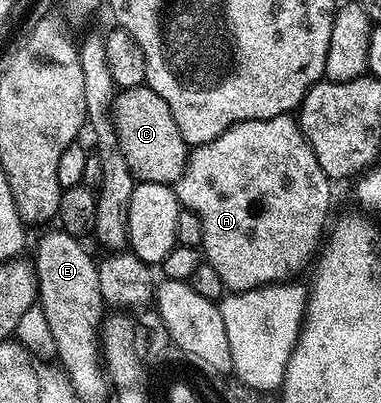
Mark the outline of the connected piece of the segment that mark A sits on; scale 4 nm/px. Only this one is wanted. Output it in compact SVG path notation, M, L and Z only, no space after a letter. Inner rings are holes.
M289 114L237 123L224 133L220 133L220 137L201 144L200 151L202 151L202 187L198 187L198 175L194 172L194 167L188 165L182 176L178 178L176 194L179 204L185 210L195 211L200 217L202 222L202 246L200 250L205 262L210 263L212 269L216 269L216 273L220 273L223 288L230 293L251 291L257 287L265 287L268 283L284 281L293 276L290 274L296 272L307 261L314 249L316 251L319 248L320 240L323 238L322 230L326 227L326 214L330 211L330 187L332 187L332 180L324 173L324 169L320 169L320 161L316 161L316 155L312 153L312 145L308 145L304 133L298 128L297 118L293 114Z

